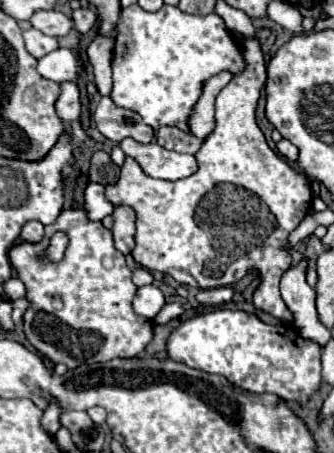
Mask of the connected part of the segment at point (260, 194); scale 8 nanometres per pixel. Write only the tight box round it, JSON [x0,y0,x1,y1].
[106,40,312,320]

